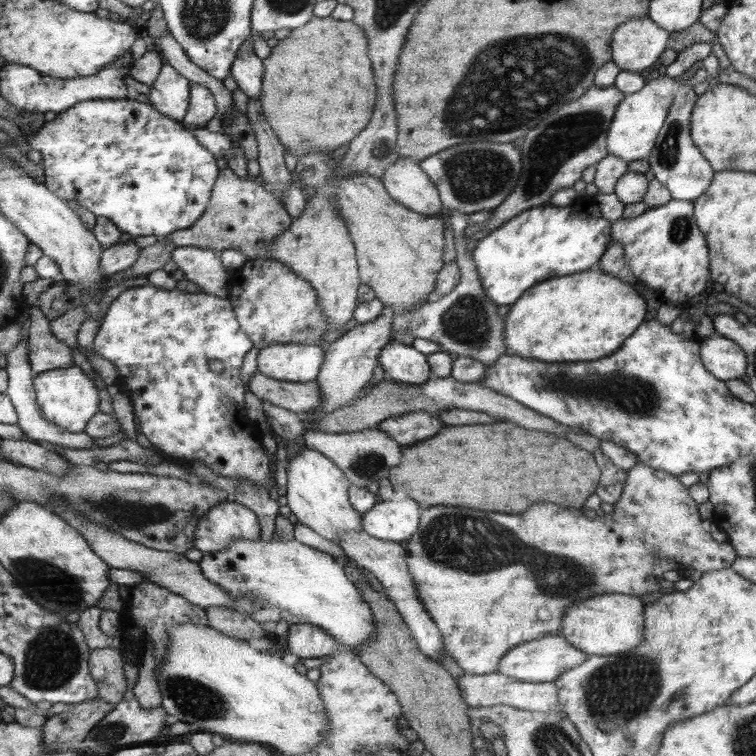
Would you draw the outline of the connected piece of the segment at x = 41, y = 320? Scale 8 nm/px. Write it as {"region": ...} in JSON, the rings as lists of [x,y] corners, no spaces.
{"region":[[[37,306],[30,307],[28,326],[28,359],[37,373],[68,368],[74,364],[73,347],[58,340],[50,329],[50,318]]]}

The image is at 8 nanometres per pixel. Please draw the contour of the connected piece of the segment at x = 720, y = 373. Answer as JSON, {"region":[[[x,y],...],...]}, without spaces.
{"region":[[[718,334],[705,338],[701,360],[718,380],[741,379],[749,368],[748,354],[737,341]]]}

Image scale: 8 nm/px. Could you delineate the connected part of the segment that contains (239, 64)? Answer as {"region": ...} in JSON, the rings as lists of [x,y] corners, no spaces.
{"region":[[[252,36],[242,44],[237,52],[237,59],[233,62],[230,76],[249,99],[259,100],[264,75],[263,59],[254,52],[254,44],[250,38]]]}

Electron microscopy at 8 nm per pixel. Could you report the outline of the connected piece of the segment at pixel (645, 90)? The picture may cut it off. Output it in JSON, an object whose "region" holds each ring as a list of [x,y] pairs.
{"region":[[[661,74],[656,79],[648,78],[646,84],[638,92],[625,94],[623,102],[618,106],[613,122],[609,126],[609,154],[621,157],[626,162],[647,159],[657,144],[657,136],[665,126],[675,98],[677,98],[677,79]]]}

